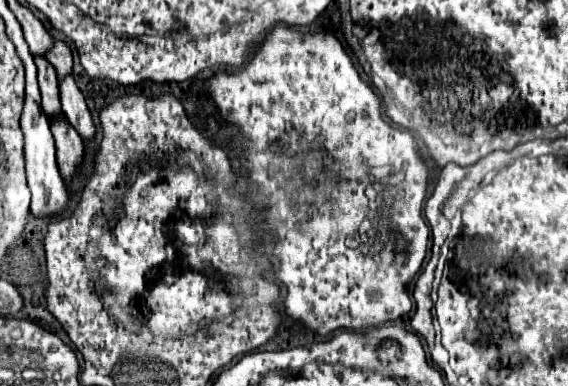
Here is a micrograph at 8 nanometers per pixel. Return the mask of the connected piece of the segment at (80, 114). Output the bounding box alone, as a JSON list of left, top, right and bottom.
[60,74,96,140]

